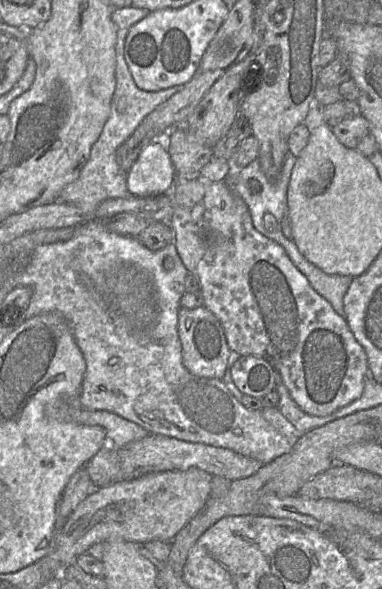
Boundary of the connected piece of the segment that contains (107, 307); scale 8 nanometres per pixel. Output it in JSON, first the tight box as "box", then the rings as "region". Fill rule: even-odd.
{"box":[19,220,294,465],"region":[[[90,220],[76,227],[75,234],[71,239],[37,247],[30,263],[19,277],[19,286],[32,289],[32,296],[25,312],[26,319],[42,313],[56,312],[62,315],[70,324],[75,341],[86,362],[86,371],[78,399],[81,407],[89,410],[113,412],[126,420],[138,424],[150,434],[164,435],[186,442],[227,448],[243,456],[255,459],[263,465],[269,464],[278,457],[288,453],[292,449],[294,442],[268,423],[260,411],[249,410],[239,402],[244,394],[240,392],[233,382],[231,367],[241,356],[231,350],[222,379],[197,377],[191,374],[183,365],[182,345],[178,334],[178,313],[181,307],[180,300],[185,293],[185,279],[187,275],[188,270],[184,266],[174,242],[161,250],[152,251],[146,248],[136,237],[118,235],[110,231],[104,221]]]}

